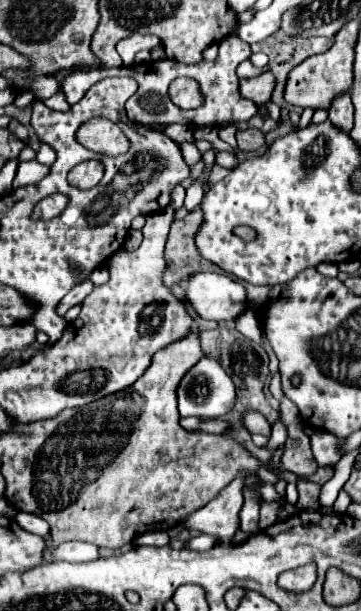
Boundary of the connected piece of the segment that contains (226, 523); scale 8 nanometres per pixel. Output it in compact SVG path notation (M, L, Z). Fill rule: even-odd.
M240 471L236 479L214 501L210 501L210 505L198 509L198 513L182 523L188 529L220 535L222 543L231 543L232 535L240 529L240 509L244 505L242 479L248 475L250 471Z

